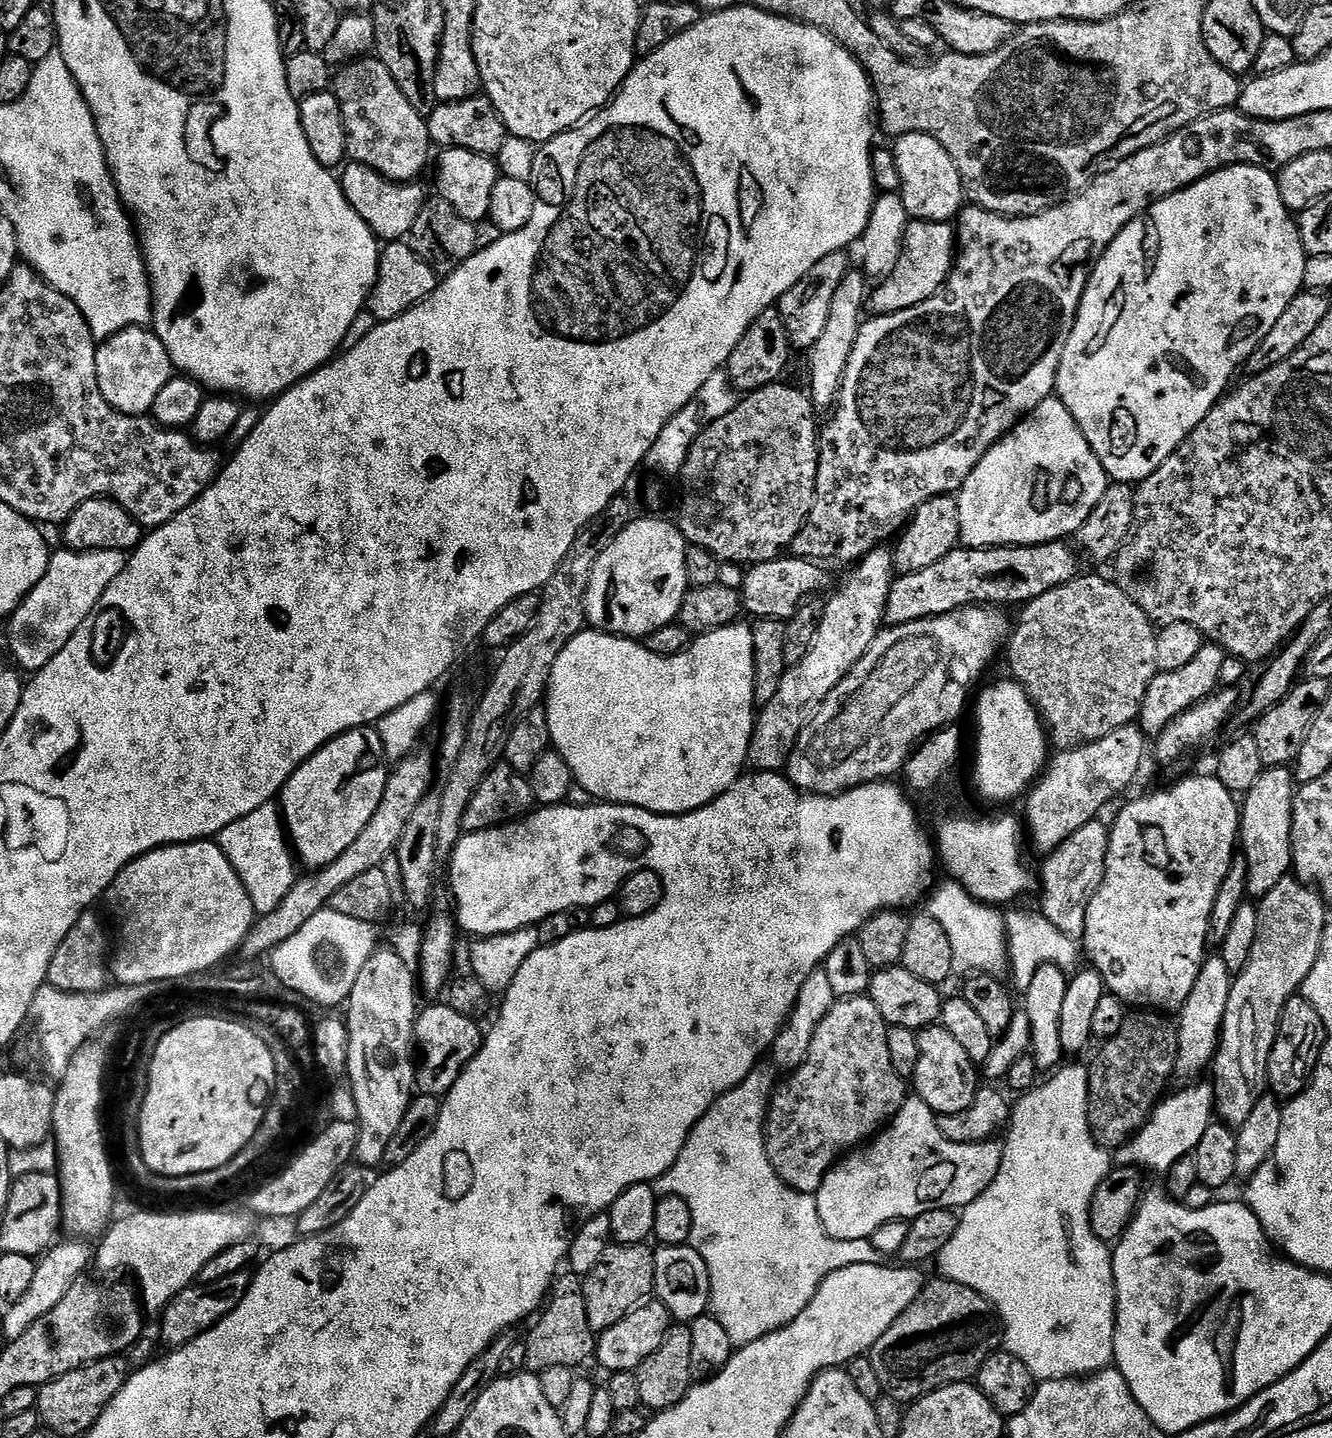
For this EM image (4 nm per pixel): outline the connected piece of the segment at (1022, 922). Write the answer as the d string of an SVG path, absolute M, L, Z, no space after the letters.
M1010 908L1005 911L1004 920L1006 926L1006 941L1008 943L1008 957L1010 975L1012 974L1012 986L1015 991L1025 993L1030 988L1034 974L1044 964L1058 966L1066 974L1073 973L1082 958L1079 943L1072 940L1068 935L1062 934L1060 930L1044 914L1038 910L1014 910Z

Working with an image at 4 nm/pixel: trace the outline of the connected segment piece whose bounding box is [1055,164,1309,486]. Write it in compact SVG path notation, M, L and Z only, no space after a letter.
M1231 164L1228 168L1221 168L1219 172L1203 176L1198 183L1191 184L1188 188L1156 200L1148 205L1141 216L1131 220L1118 234L1118 238L1114 238L1114 242L1110 242L1110 246L1095 261L1088 285L1082 294L1082 302L1068 335L1066 350L1062 350L1055 395L1064 403L1066 410L1070 410L1086 442L1090 442L1094 454L1113 481L1139 485L1141 480L1154 474L1154 470L1158 470L1158 466L1162 466L1162 462L1166 462L1166 458L1170 458L1170 454L1178 450L1180 443L1194 431L1198 422L1202 422L1202 418L1210 414L1221 396L1229 391L1233 383L1232 375L1247 365L1258 342L1262 342L1262 338L1270 334L1274 322L1278 322L1279 316L1286 311L1286 306L1290 306L1292 299L1304 288L1308 258L1309 255L1302 246L1297 221L1282 202L1282 194L1278 194L1275 175L1269 169L1255 168L1253 164Z

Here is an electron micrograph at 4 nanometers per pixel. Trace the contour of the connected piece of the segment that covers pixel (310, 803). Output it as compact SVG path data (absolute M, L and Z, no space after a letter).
M375 727L351 728L340 736L335 736L330 743L322 746L284 783L278 797L278 807L284 817L284 827L290 837L295 855L309 865L309 869L325 868L334 858L338 858L362 834L366 822L374 818L378 802L382 802L382 790L390 771L389 761L384 755L382 738Z

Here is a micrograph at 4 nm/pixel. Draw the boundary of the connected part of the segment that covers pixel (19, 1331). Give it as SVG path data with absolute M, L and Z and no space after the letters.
M64 1238L64 1241L62 1240L53 1243L52 1247L39 1257L34 1270L34 1278L30 1281L26 1294L22 1294L22 1298L18 1298L18 1302L7 1305L8 1313L4 1316L5 1341L11 1342L22 1338L22 1334L26 1334L26 1330L30 1330L30 1326L34 1326L34 1322L38 1322L38 1318L46 1318L46 1314L50 1314L50 1310L54 1310L54 1306L58 1306L58 1302L62 1300L66 1290L70 1290L70 1286L74 1286L74 1282L81 1279L87 1273L84 1271L93 1263L93 1249L87 1248L84 1245L87 1243L83 1239Z

